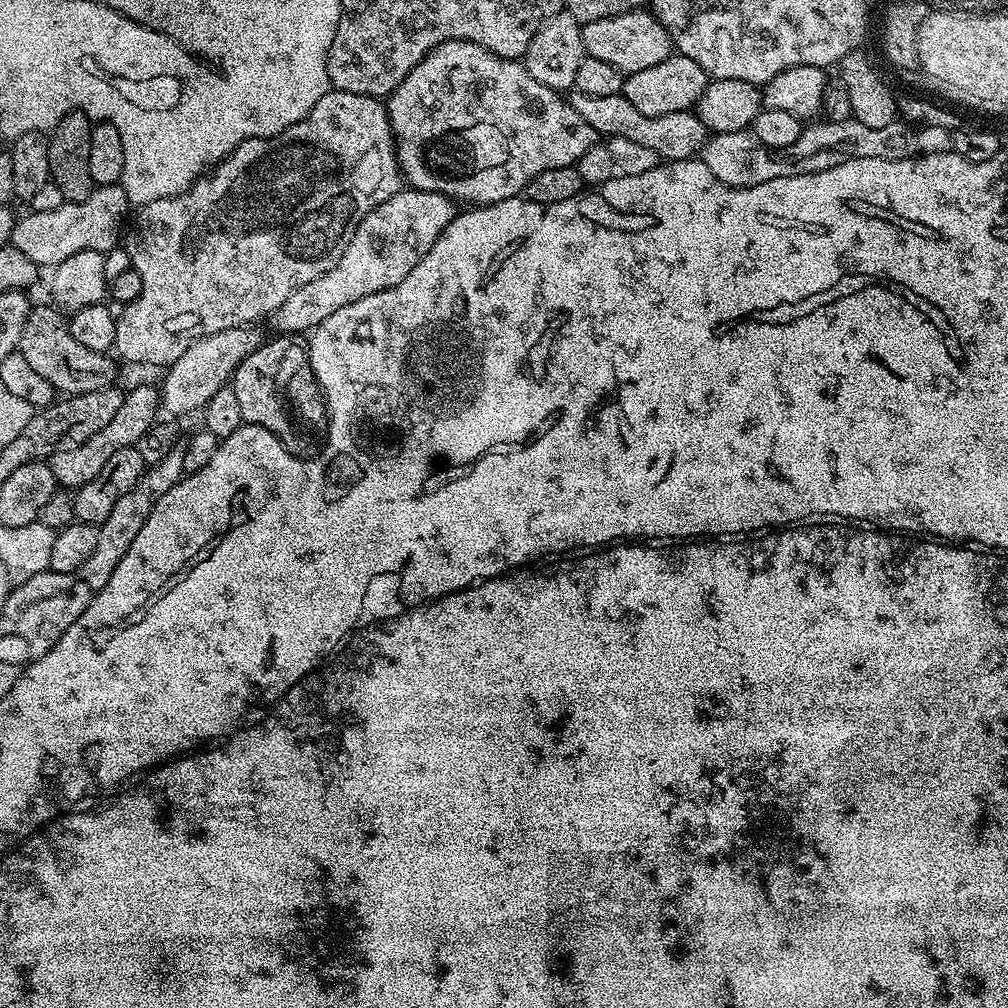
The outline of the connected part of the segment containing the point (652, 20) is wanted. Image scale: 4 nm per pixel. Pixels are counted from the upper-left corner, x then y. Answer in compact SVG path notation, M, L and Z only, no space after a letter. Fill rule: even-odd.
M648 10L618 14L614 18L598 18L598 22L583 25L580 33L582 34L584 51L587 55L599 58L601 62L610 62L610 66L614 66L625 74L647 70L649 66L658 66L658 62L666 62L666 58L673 55L674 52L670 34L664 29L662 22L658 22L658 18Z

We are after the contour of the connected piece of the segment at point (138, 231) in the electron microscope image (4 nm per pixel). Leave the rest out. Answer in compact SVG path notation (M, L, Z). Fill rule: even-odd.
M329 90L325 96L318 98L318 106L314 106L306 118L294 122L294 126L280 131L277 136L250 136L226 159L199 176L181 196L149 200L141 207L144 209L136 216L136 225L132 228L132 237L126 240L126 247L132 259L132 267L138 270L138 274L142 274L142 294L138 294L134 302L125 304L122 316L116 320L115 355L121 361L124 359L132 364L149 364L152 368L164 370L169 364L178 362L178 358L186 354L189 344L194 340L218 334L218 330L255 325L260 322L256 320L263 316L264 319L271 317L282 306L282 302L294 294L294 290L306 286L306 282L314 282L314 278L326 274L326 270L334 267L338 258L342 258L342 250L350 246L350 238L354 238L358 222L362 222L368 211L386 202L386 198L401 191L401 188L400 163L396 161L396 139L392 136L388 109L385 101L375 96Z

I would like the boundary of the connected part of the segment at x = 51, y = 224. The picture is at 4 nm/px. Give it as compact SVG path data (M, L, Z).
M106 184L97 187L88 200L77 204L65 203L58 210L32 212L29 224L18 222L12 231L11 247L22 250L30 262L37 266L55 266L66 262L73 254L82 254L82 250L109 252L121 243L120 227L124 224L124 215L128 212L130 201L127 191L120 184Z

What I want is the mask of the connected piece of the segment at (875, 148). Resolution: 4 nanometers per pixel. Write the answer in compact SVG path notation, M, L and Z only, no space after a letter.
M857 120L846 122L809 123L798 138L798 142L781 148L762 146L751 131L717 132L709 135L702 149L702 159L710 166L710 174L731 188L749 188L774 178L786 178L798 174L814 174L842 166L854 158L886 158L905 160L935 152L952 151L952 132L941 126L917 126L915 123L897 122L890 126L862 126Z

